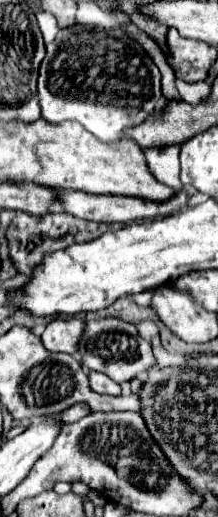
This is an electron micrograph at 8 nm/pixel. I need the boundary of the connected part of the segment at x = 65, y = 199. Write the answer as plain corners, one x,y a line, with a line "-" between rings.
60,191
58,195
62,195
58,203
64,213
70,213
86,221
98,221
98,223
128,223
136,219
154,219
158,215
170,215
170,211
186,205
184,193
176,193
170,201
164,201
164,203
152,203
152,201
144,201
136,197
118,197
118,195
90,195
82,191

